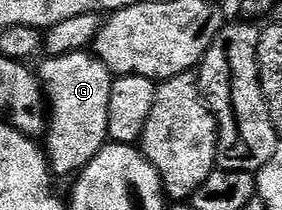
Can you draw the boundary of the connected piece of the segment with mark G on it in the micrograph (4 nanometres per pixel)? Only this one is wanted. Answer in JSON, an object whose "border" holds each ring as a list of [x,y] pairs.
{"border":[[[84,50],[57,58],[45,57],[43,61],[38,73],[50,107],[46,131],[48,165],[53,175],[75,175],[109,141],[108,113],[114,75],[100,63],[95,53]]]}

